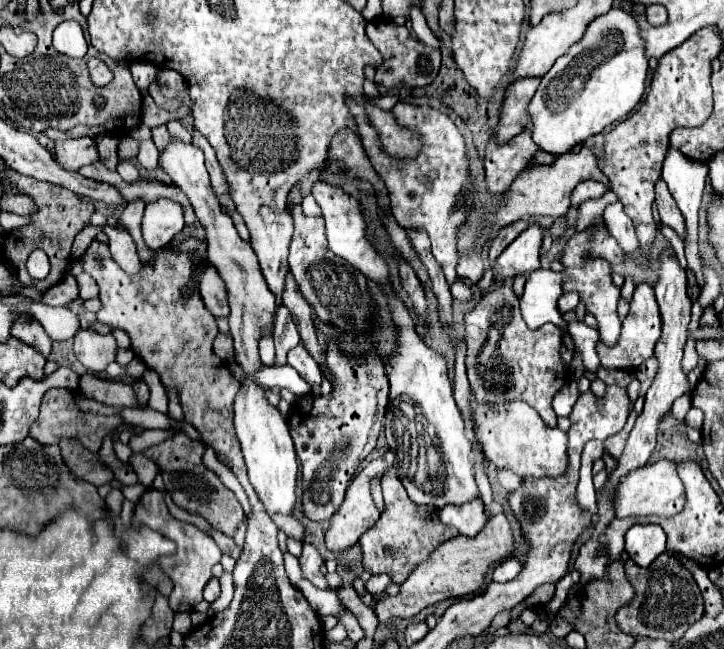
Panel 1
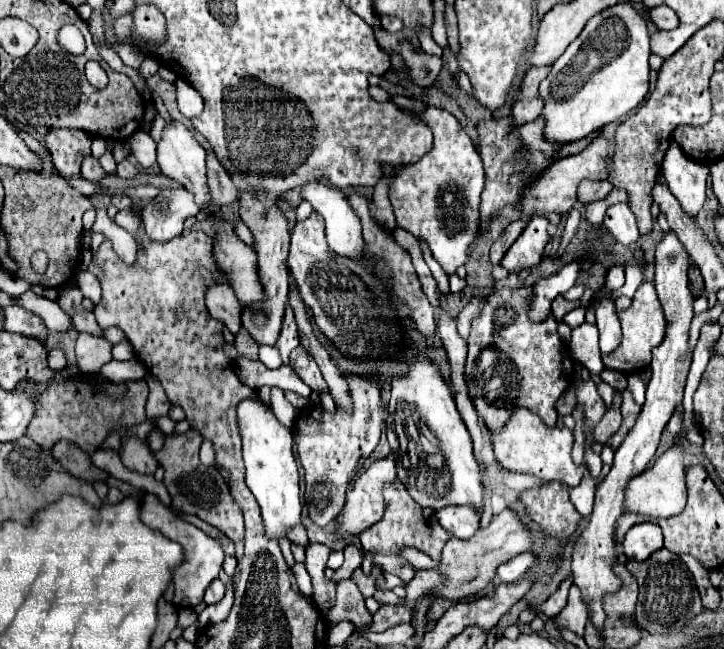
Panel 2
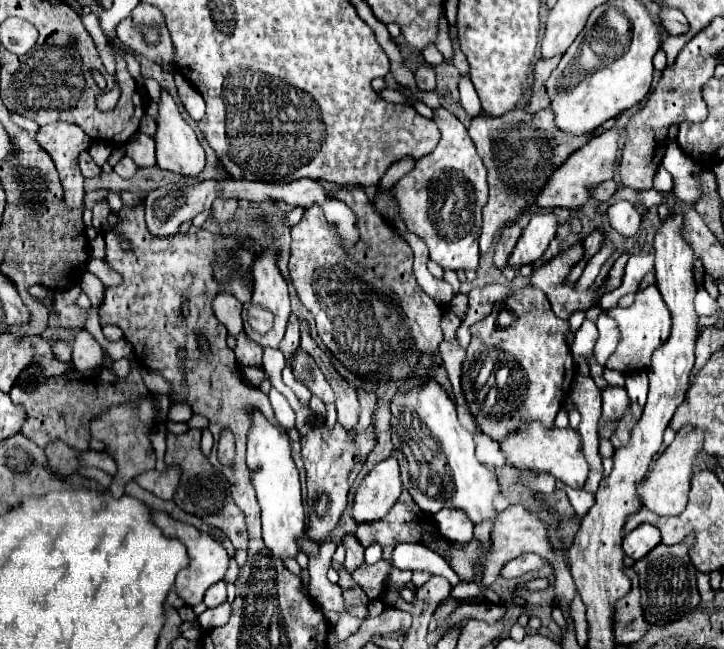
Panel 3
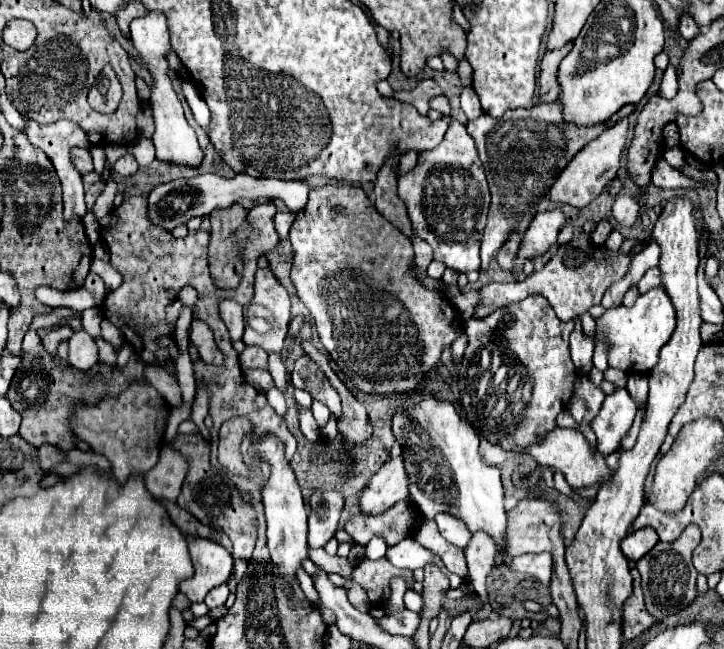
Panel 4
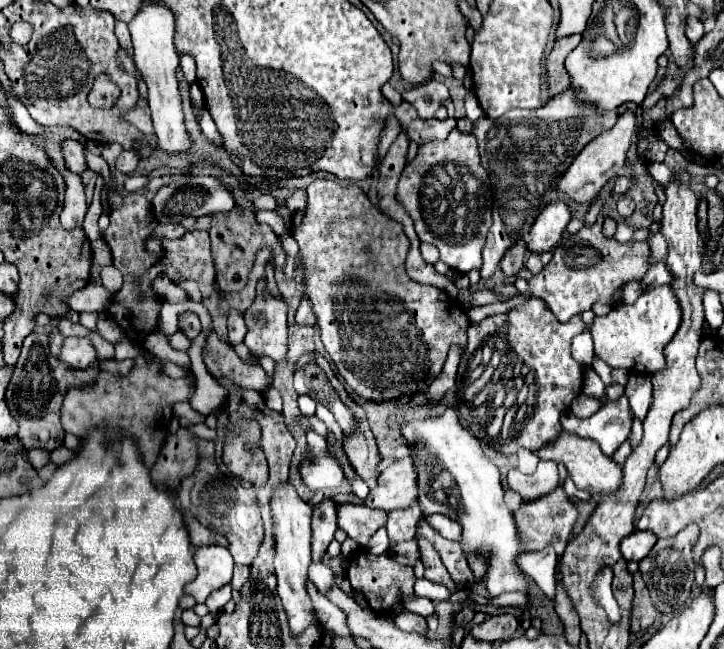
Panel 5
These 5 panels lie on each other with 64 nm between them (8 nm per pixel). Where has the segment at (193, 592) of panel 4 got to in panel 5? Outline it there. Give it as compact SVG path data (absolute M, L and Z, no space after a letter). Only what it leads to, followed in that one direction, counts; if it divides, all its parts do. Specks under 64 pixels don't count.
M222 546L198 548L194 552L194 562L198 566L198 576L194 582L186 586L186 594L194 596L196 602L204 602L214 590L230 584L234 560L228 548L222 548Z

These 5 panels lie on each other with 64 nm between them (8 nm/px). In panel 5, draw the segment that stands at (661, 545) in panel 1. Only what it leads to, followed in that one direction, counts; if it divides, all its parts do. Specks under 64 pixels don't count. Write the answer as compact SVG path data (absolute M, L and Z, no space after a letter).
M634 530L632 534L628 534L622 544L622 556L628 562L640 562L644 556L648 556L648 552L652 550L652 546L656 544L656 536L652 536L652 532L642 532L642 530Z

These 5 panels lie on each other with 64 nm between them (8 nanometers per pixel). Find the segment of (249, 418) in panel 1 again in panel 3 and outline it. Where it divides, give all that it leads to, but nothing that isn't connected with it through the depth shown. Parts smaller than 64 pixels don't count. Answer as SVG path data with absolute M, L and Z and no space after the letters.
M252 412L252 430L248 432L248 452L246 452L248 468L254 470L252 482L256 490L258 504L262 508L262 536L266 548L278 556L282 562L288 558L296 558L300 552L300 538L306 530L306 516L300 496L300 480L298 470L290 456L290 438L272 426L262 414Z

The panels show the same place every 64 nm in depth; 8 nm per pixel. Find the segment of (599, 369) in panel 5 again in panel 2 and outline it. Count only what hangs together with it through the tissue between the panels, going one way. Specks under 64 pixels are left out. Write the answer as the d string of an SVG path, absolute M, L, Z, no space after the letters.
M606 294L596 308L596 326L600 330L600 354L606 356L614 352L614 348L620 344L620 322L616 316L612 294Z

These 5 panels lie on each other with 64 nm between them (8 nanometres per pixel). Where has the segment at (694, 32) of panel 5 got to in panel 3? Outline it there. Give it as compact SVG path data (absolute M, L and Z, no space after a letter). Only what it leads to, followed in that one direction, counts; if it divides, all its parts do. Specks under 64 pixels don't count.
M662 8L660 20L662 20L662 26L674 36L682 36L682 34L690 32L690 24L688 24L686 16L676 8Z

